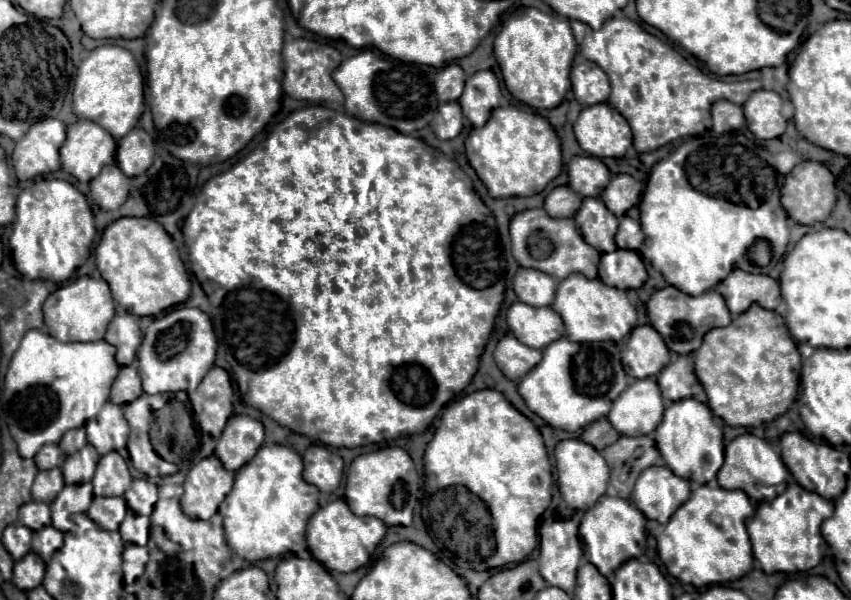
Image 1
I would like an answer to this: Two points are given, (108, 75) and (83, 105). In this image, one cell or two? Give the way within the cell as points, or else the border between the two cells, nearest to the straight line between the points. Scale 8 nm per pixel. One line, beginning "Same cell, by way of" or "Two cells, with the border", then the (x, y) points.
Same cell, by way of (98, 92)

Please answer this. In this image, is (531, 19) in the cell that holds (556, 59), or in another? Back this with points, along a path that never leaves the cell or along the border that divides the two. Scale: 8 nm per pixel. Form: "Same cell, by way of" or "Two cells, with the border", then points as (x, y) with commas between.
Same cell, by way of (532, 30)

